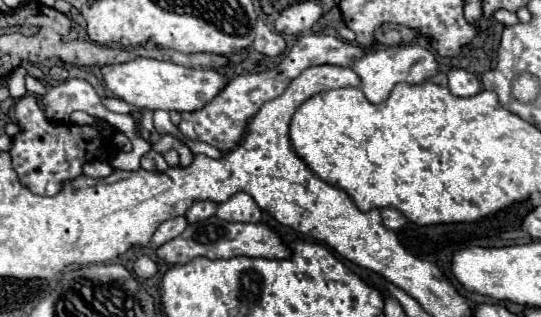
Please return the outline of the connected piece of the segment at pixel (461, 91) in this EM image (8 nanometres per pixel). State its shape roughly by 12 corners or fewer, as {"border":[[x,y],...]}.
{"border":[[465,69],[447,73],[449,91],[471,97],[481,91],[477,77]]}

